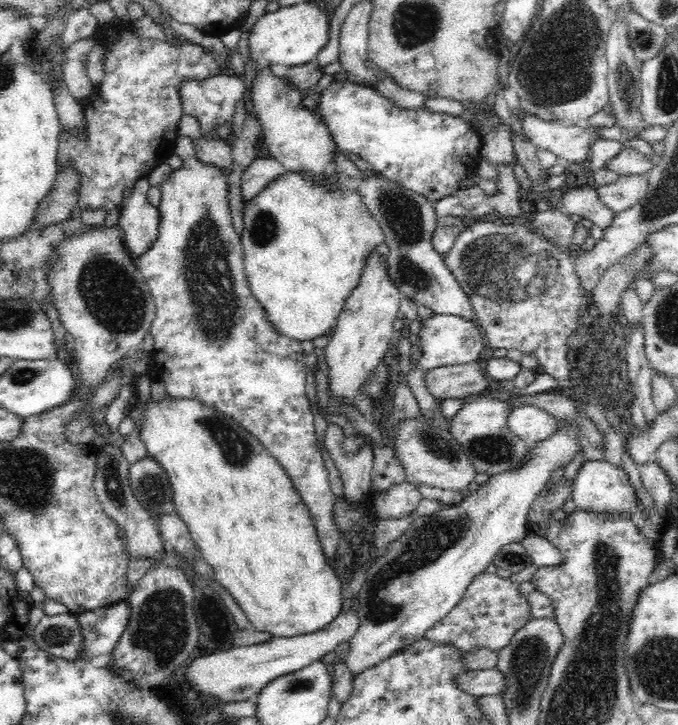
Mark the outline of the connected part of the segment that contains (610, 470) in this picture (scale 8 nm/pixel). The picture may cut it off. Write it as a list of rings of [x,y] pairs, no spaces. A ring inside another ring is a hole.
[[[605,460],[581,462],[581,468],[573,479],[572,502],[586,512],[608,513],[612,516],[625,515],[630,519],[632,512],[638,513],[638,497],[630,484],[630,476],[623,469],[609,464]]]

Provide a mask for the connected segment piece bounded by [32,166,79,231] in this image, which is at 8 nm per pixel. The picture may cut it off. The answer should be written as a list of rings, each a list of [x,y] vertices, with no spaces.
[[[64,166],[56,175],[50,192],[41,200],[35,212],[32,231],[42,231],[48,226],[71,218],[78,202],[79,178],[73,166]]]

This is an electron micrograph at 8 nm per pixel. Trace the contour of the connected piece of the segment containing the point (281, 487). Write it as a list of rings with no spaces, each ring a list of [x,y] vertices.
[[[166,393],[159,401],[154,399],[146,400],[142,403],[137,398],[134,400],[128,415],[142,422],[140,426],[140,442],[146,445],[148,457],[158,462],[162,470],[166,471],[168,480],[173,488],[173,500],[175,514],[178,515],[189,528],[189,533],[200,554],[208,565],[214,570],[216,580],[234,597],[240,609],[248,615],[248,620],[252,627],[262,632],[270,632],[275,637],[295,637],[303,634],[310,634],[328,626],[339,614],[342,608],[342,588],[343,582],[338,578],[336,570],[328,564],[328,559],[324,556],[317,530],[308,513],[308,508],[302,503],[302,498],[293,487],[292,479],[280,464],[267,452],[267,449],[252,434],[248,433],[236,419],[221,413],[219,410],[208,407],[198,400],[178,399]]]

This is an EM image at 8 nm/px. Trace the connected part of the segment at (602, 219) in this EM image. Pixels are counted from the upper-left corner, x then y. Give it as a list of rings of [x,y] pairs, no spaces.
[[[580,185],[579,187],[571,187],[566,191],[559,191],[559,193],[561,210],[565,214],[577,214],[592,220],[602,229],[610,226],[616,212],[612,212],[599,201],[594,188]]]

